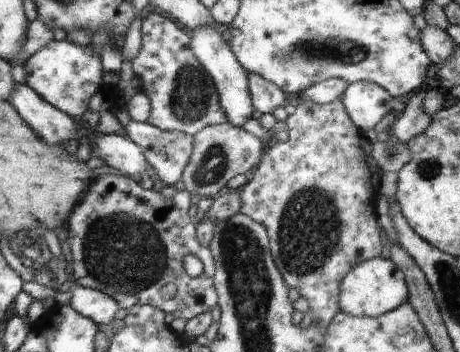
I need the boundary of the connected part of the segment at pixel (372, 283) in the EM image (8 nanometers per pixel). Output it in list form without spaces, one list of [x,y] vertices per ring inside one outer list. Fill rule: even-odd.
[[[381,256],[355,265],[339,285],[340,312],[351,316],[368,316],[375,318],[400,307],[409,298],[409,291],[402,271],[394,262]]]

